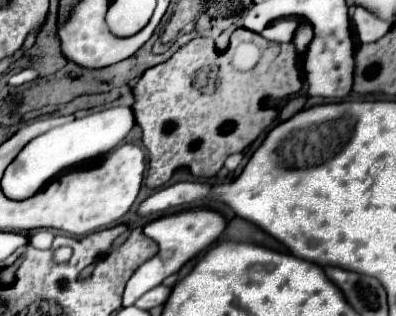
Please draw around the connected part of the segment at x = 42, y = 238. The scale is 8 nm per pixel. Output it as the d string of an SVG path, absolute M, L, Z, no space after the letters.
M40 229L36 235L32 235L30 245L34 245L36 249L48 249L52 245L52 239L54 239L54 233L52 231Z

